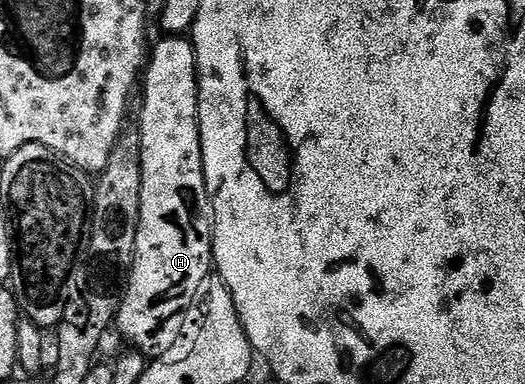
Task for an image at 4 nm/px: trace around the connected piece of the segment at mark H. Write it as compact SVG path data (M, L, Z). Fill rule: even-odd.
M170 34L158 45L153 45L148 56L148 63L144 69L144 88L146 84L146 97L142 100L142 121L136 124L142 134L142 185L140 186L140 226L136 230L136 254L134 265L130 271L130 281L126 287L126 293L122 299L122 305L118 311L116 332L119 332L127 340L131 349L138 349L147 358L165 357L170 348L171 341L178 335L179 324L182 317L177 317L177 310L190 301L191 293L197 288L198 281L214 268L214 206L210 189L206 186L204 178L204 166L202 165L202 139L200 138L200 126L198 125L198 67L196 66L196 54L193 43L189 39L178 34Z

